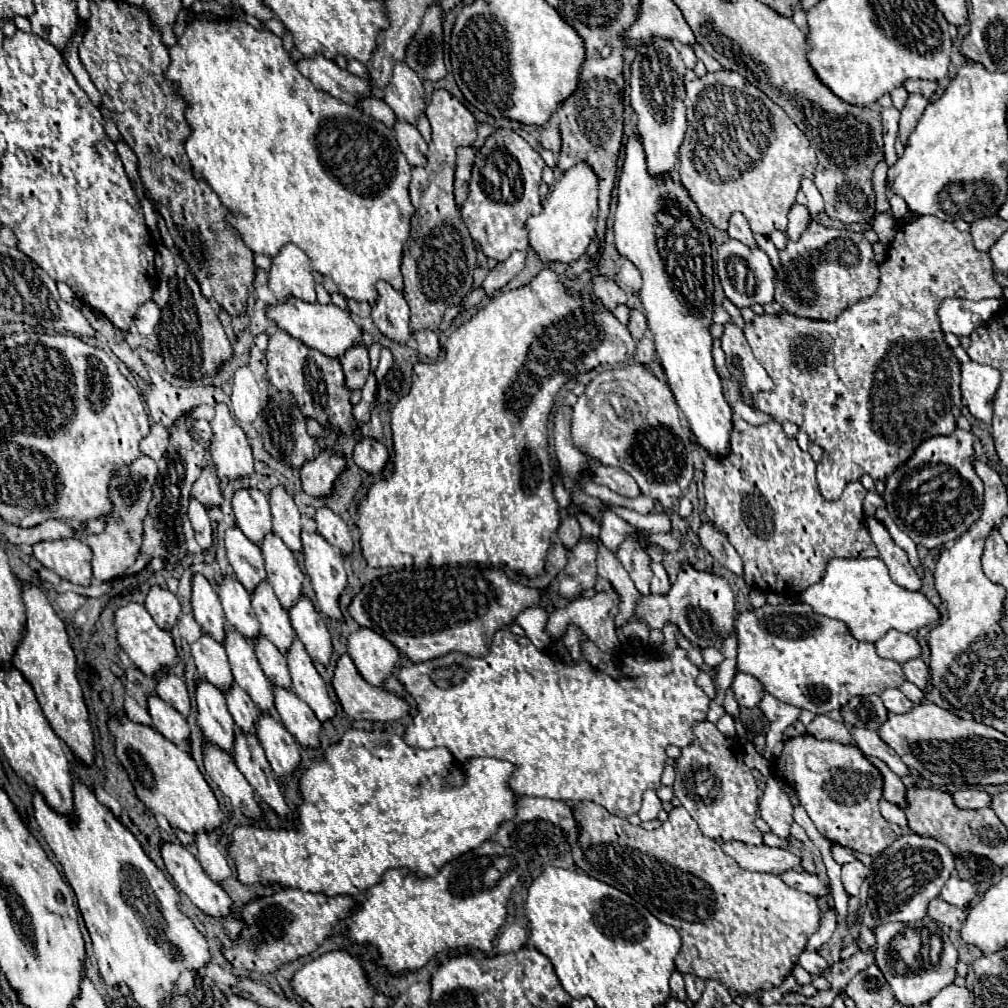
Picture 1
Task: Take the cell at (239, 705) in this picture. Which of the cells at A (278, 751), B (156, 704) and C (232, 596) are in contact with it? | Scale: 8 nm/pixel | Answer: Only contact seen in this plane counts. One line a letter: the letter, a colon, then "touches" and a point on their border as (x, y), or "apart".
A: touches (255, 721)
B: apart
C: apart

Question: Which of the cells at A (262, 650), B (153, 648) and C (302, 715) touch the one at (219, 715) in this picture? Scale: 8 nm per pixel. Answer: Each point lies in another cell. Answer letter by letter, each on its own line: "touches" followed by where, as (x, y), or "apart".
A: apart
B: apart
C: apart

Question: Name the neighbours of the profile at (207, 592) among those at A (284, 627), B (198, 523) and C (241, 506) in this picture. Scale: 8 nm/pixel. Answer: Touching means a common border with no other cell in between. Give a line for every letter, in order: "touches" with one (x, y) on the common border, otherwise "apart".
A: apart
B: apart
C: apart

